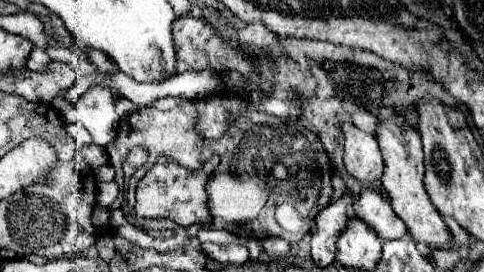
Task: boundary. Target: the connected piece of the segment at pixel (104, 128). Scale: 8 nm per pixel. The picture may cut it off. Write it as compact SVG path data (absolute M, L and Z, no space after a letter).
M98 85L88 89L71 107L64 101L64 95L54 97L52 105L66 122L82 123L88 129L94 145L106 147L116 137L120 117L114 109L114 95L108 87Z

